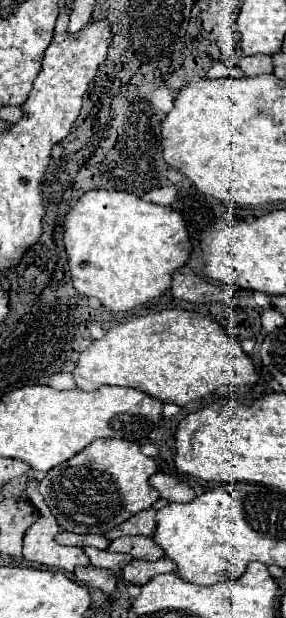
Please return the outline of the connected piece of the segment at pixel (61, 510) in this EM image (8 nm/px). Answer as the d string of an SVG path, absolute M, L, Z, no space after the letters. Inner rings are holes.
M100 438L92 442L88 450L76 454L76 458L52 468L46 478L38 482L38 492L44 496L62 530L74 534L106 534L160 498L148 482L156 470L156 462L144 456L136 442Z

